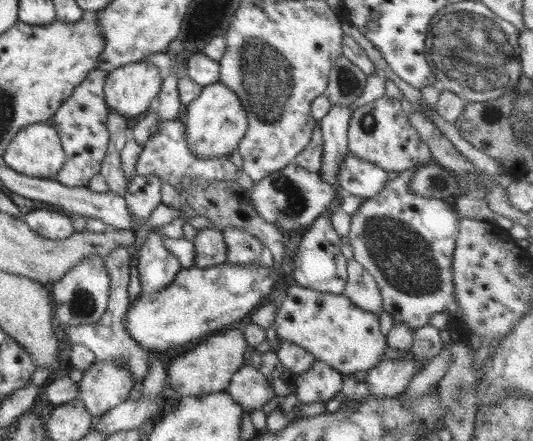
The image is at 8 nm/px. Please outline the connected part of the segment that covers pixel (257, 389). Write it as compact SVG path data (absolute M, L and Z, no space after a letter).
M250 364L243 365L231 377L226 392L245 412L261 411L275 396L271 384Z

